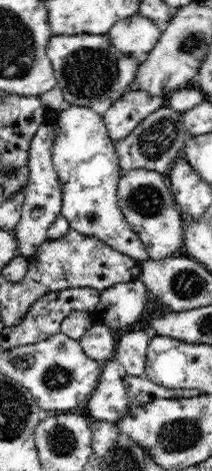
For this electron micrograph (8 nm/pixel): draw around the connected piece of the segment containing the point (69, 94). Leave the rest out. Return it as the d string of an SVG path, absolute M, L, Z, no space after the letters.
M52 34L46 47L52 63L57 87L71 106L93 108L101 115L107 104L116 101L135 81L135 73L141 61L121 54L111 44L109 34Z

